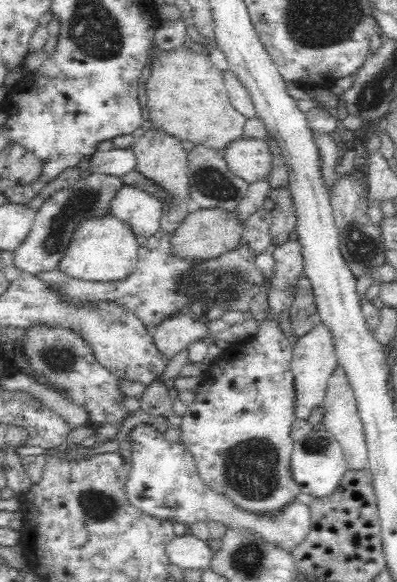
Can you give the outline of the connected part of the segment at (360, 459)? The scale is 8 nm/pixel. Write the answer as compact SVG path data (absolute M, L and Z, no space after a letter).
M343 366L333 370L325 387L325 397L321 401L318 412L322 415L323 426L321 434L333 437L343 448L348 469L363 469L368 465L368 449L366 446L365 429L363 420L359 416L357 400L354 396L352 385L348 382L347 374Z

